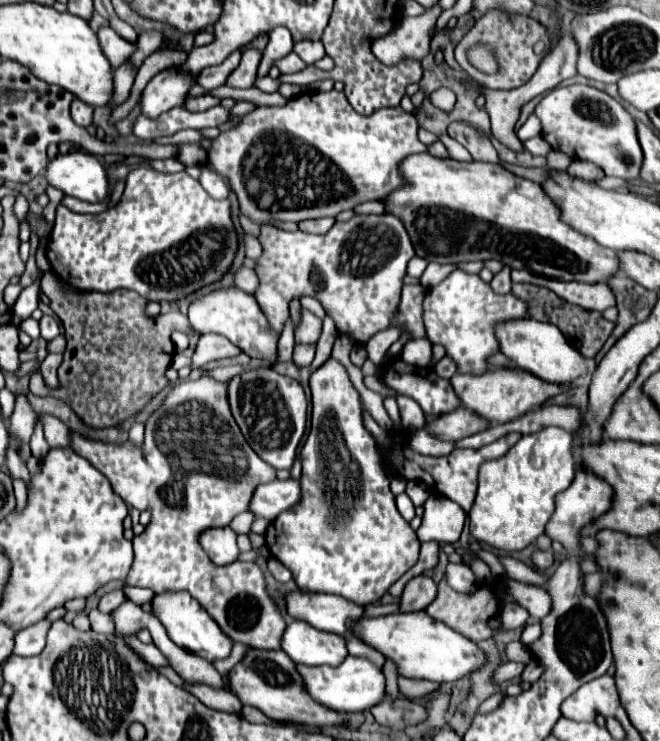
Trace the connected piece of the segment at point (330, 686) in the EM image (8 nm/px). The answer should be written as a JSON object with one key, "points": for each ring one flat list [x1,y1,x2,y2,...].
{"points":[[346,656,340,666,302,666,298,664,300,674,304,674,304,682,308,682,308,692,324,706,340,712,364,712,386,696,386,678,382,668,378,668,368,658]]}

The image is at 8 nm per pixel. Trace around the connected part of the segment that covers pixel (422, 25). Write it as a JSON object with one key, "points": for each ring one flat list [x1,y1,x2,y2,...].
{"points":[[430,8,422,16,402,18,392,34,372,42,372,54,386,66,394,66,404,58,422,60,430,52,430,30,440,16,440,8]]}

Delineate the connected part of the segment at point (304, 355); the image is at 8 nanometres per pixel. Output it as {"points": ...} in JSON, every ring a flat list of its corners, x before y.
{"points":[[296,344,292,360,298,366,310,366,314,360,314,354,316,354,316,344]]}

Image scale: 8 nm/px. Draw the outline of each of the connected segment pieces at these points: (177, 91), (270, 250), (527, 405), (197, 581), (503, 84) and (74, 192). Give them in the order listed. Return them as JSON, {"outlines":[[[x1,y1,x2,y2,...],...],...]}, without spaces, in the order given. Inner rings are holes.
{"outlines":[[[176,68,162,70,146,84,140,96,140,114,146,118,158,118,162,112,182,106,192,84,194,80,178,74]],[[356,214,348,222,336,222,320,236,264,226,260,244,264,254,256,262,260,286,254,296,274,330,282,330,290,300,308,294,322,302,334,318,338,332,350,334,358,344,366,344,370,336,388,328,396,302,400,300,406,264,414,258,410,236,402,220,394,214]],[[500,368,490,370,488,374,482,374,480,378,468,378,468,374,454,374,450,378,450,384,456,392,456,396,462,402,462,408,478,414,490,424,504,424,510,420,516,420,524,416,526,412,542,406,548,398,556,396,562,388,560,386,548,386,546,382,540,382,534,374,528,374,520,368]],[[198,378,176,384,168,392,164,402,148,416,142,446,136,446,132,440,126,440,124,444,100,442,72,432,70,448,82,458,86,458,96,470,100,470,110,480,114,494,118,494,124,500,124,504,134,506,138,510,150,510,152,514,146,530,132,540,136,564,128,574,128,584,150,588,158,594,186,590,194,594,194,598,208,610,208,614,218,622,218,626,224,632,232,632,234,642,248,642,250,648,260,650,280,648,280,634,284,632,286,622,280,614,278,604,274,602,274,598,266,588,266,580,258,564,237,560,232,566,218,568,212,564,212,560,200,546,202,532,206,532,208,528,228,526,234,516,250,508,254,490,260,484,276,480,276,470,270,464,266,464,260,456,256,456,254,450,244,440,244,436,240,434,240,428,236,426,228,410,226,390,222,382,216,382,212,378]],[[492,8,476,20,472,30,468,30,464,34,464,38,458,42,458,46,454,50,454,56,456,56,456,62,462,66,462,70,472,80,476,80,480,86,510,90,510,88,518,88,518,86,526,84,532,78,532,74,536,72,540,60,550,52,550,44,552,44,550,30,544,24,540,24,538,20,534,20,526,14,504,10,504,8],[472,42,492,42,492,46,496,46,496,56,500,58,500,64,502,64,500,74,486,76,486,74,478,74,478,70,474,66,468,66,466,50]],[[74,150,74,152,68,152,68,154,58,154,54,160,48,162,44,176,46,176,48,184,60,188,66,196,74,196,74,198,90,202,90,204,104,202,106,196,110,194,106,168,100,164,100,160,94,154,86,154,84,150]]]}

